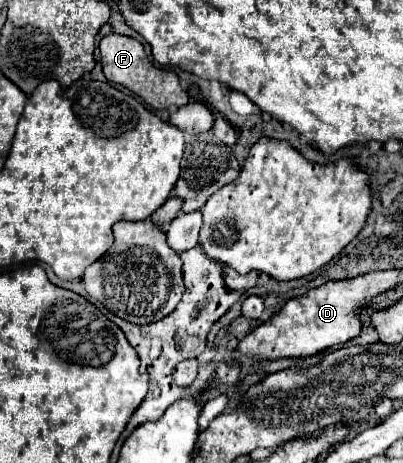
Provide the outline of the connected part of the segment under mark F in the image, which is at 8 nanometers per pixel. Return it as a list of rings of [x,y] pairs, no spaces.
[[[111,33],[101,39],[99,51],[101,51],[101,65],[103,65],[103,73],[105,73],[107,81],[127,87],[131,93],[139,95],[153,109],[167,109],[171,105],[181,107],[189,101],[187,93],[179,85],[179,77],[169,69],[161,69],[161,67],[151,65],[151,61],[145,55],[143,45],[137,39]]]

